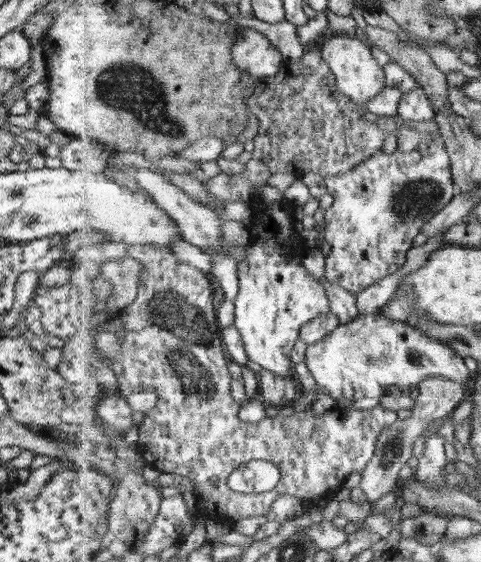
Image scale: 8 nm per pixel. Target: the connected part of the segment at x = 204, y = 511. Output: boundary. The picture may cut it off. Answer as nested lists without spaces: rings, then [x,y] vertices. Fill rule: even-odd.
[[[145,244],[145,245],[132,245],[129,248],[128,256],[134,258],[136,261],[144,265],[144,269],[140,272],[139,277],[139,291],[137,298],[130,306],[124,308],[118,313],[118,317],[115,321],[110,319],[110,316],[104,316],[104,322],[106,327],[101,330],[101,333],[96,336],[98,339],[98,348],[103,353],[103,356],[112,360],[110,364],[111,374],[107,379],[110,388],[116,391],[121,396],[128,396],[128,394],[134,394],[134,392],[154,391],[159,394],[159,401],[157,406],[145,415],[145,418],[141,422],[139,427],[139,442],[137,448],[139,453],[146,460],[147,464],[154,466],[160,472],[169,472],[172,474],[180,474],[187,476],[189,479],[195,481],[195,486],[199,491],[199,503],[197,504],[198,512],[196,514],[201,515],[204,519],[212,519],[216,521],[233,522],[235,520],[244,520],[244,518],[254,518],[254,516],[268,516],[272,503],[277,499],[280,493],[291,494],[307,501],[316,496],[330,496],[334,492],[338,492],[343,487],[346,478],[354,472],[362,474],[363,470],[367,467],[367,464],[372,460],[374,453],[376,452],[378,437],[383,430],[390,428],[392,424],[398,424],[398,414],[392,410],[386,410],[381,406],[376,406],[372,410],[354,410],[354,409],[332,409],[326,413],[318,416],[316,412],[312,412],[311,409],[307,409],[303,412],[294,413],[288,417],[282,415],[276,415],[273,418],[265,418],[261,422],[244,422],[240,420],[238,414],[243,406],[243,401],[236,401],[232,398],[232,376],[230,370],[228,370],[228,362],[226,362],[226,354],[224,354],[225,345],[223,344],[223,338],[221,336],[222,328],[217,321],[216,308],[212,306],[214,304],[212,282],[208,280],[208,276],[201,269],[192,267],[189,264],[182,264],[171,252],[171,249],[165,246]],[[252,460],[267,460],[273,462],[273,464],[280,470],[281,476],[277,484],[269,491],[259,493],[238,493],[230,489],[228,486],[228,476],[240,466],[240,464],[246,464],[246,462],[252,462]]]

